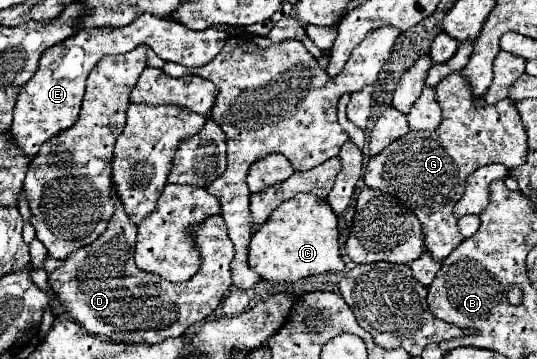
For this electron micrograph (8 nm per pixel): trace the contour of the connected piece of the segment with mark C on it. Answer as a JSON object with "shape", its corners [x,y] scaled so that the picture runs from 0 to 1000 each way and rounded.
{"shape":[[[555,538],[507,588],[507,604],[469,655],[462,733],[495,783],[555,783],[574,766],[637,755],[641,727],[629,660],[629,604],[618,577],[577,538]]]}

